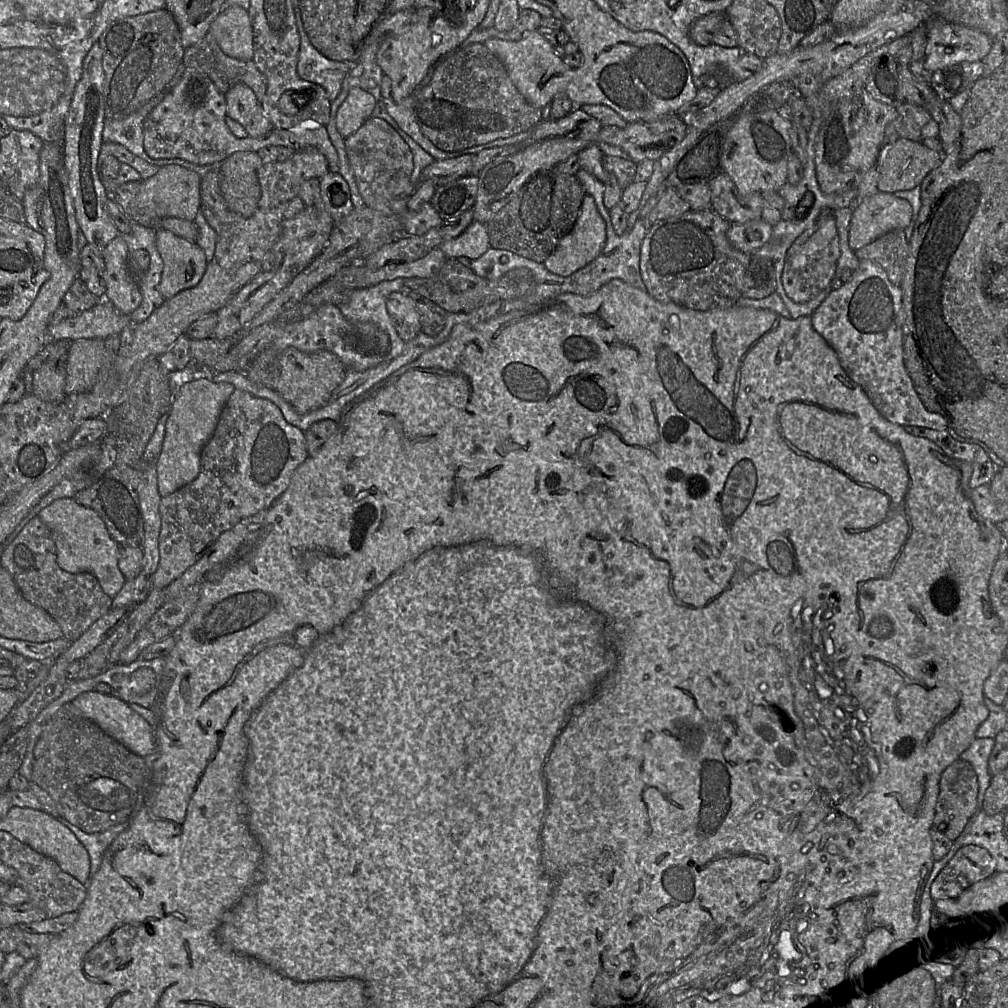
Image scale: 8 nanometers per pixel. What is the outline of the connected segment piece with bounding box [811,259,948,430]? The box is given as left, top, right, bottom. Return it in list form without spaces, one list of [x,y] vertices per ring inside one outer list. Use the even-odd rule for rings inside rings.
[[[859,260],[859,268],[853,273],[852,278],[839,286],[838,288],[834,288],[829,295],[825,298],[822,304],[813,312],[811,315],[813,328],[827,341],[827,343],[833,348],[836,352],[840,364],[849,378],[858,384],[863,391],[866,393],[874,407],[877,411],[888,421],[892,423],[896,423],[902,426],[917,426],[930,428],[934,430],[944,430],[947,429],[947,421],[946,419],[938,413],[928,411],[921,400],[919,399],[911,378],[908,375],[908,372],[904,365],[903,359],[903,325],[905,321],[904,314],[904,306],[902,300],[902,288],[900,285],[896,285],[892,283],[885,270],[879,266],[878,264],[872,262],[871,260]]]

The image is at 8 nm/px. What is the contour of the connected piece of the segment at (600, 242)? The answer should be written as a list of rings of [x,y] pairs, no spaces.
[[[586,194],[574,228],[560,240],[555,251],[543,263],[552,273],[570,276],[601,253],[606,238],[605,221],[594,198]]]

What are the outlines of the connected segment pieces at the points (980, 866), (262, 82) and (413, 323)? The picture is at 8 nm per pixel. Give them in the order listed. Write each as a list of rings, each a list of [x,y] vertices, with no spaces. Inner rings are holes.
[[[966,845],[957,850],[932,883],[933,901],[952,898],[995,873],[994,861],[987,850]]]
[[[209,33],[206,34],[202,41],[185,49],[181,66],[184,69],[194,68],[204,72],[223,94],[226,94],[234,85],[243,83],[253,90],[257,100],[261,103],[267,91],[266,78],[256,68],[254,62],[227,56]]]
[[[391,293],[387,299],[387,311],[398,336],[402,340],[414,340],[422,331],[421,317],[414,294]]]

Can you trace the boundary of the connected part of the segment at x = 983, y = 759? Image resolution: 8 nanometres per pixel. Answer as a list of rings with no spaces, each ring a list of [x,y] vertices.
[[[974,738],[971,745],[959,757],[974,768],[978,780],[978,795],[985,795],[993,777],[989,772],[988,760],[994,746],[993,738]]]

